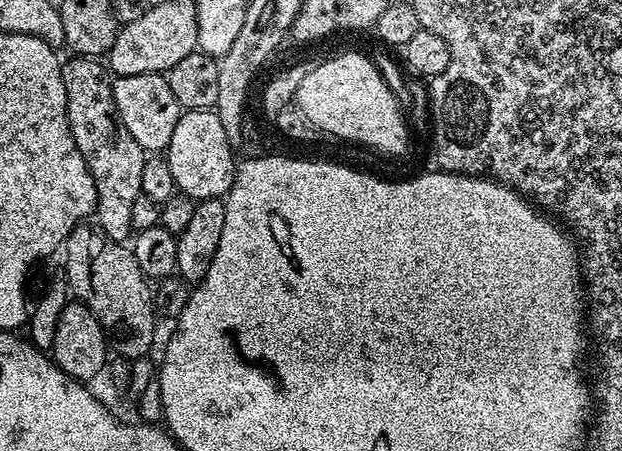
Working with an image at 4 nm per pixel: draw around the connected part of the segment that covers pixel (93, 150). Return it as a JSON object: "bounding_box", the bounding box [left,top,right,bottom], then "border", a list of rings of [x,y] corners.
{"bounding_box":[62,56,148,243],"border":[[[70,56],[70,59],[62,62],[66,115],[72,136],[76,140],[76,148],[80,148],[80,156],[84,156],[84,164],[96,186],[97,229],[113,242],[125,243],[132,234],[132,203],[136,201],[136,196],[143,193],[140,175],[144,172],[148,154],[140,144],[136,144],[136,140],[132,140],[132,132],[128,132],[128,128],[124,128],[119,120],[107,67],[98,62],[101,61],[90,56]]]}

